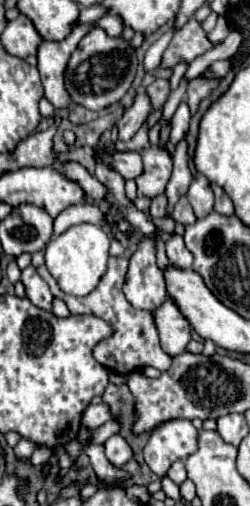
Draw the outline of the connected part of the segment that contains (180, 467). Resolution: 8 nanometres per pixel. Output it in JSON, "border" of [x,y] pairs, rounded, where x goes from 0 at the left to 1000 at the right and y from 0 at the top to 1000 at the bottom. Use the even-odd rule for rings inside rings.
{"border":[[[708,909],[684,919],[676,945],[700,949],[700,957],[712,960],[748,947],[744,929],[724,909]]]}

